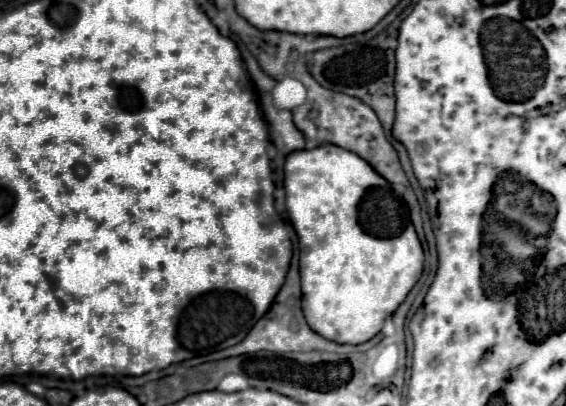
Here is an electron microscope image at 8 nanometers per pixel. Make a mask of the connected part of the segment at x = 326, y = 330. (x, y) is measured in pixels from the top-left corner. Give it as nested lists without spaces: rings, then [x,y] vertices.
[[[320,145],[314,149],[302,149],[302,151],[294,151],[286,157],[284,163],[284,189],[286,189],[286,209],[288,209],[288,219],[298,235],[298,243],[300,243],[300,283],[302,283],[302,313],[306,317],[306,323],[310,325],[310,329],[314,329],[318,335],[326,337],[328,341],[340,343],[340,345],[360,345],[370,341],[374,335],[380,333],[382,323],[400,307],[400,303],[406,299],[406,295],[410,293],[410,289],[418,283],[422,271],[424,271],[424,249],[422,243],[414,231],[414,225],[410,221],[410,215],[406,213],[406,203],[402,207],[402,201],[396,197],[392,185],[384,179],[378,177],[378,173],[374,173],[374,169],[370,169],[368,161],[362,161],[362,157],[358,157],[356,153],[350,153],[348,149],[342,149],[338,145]]]

